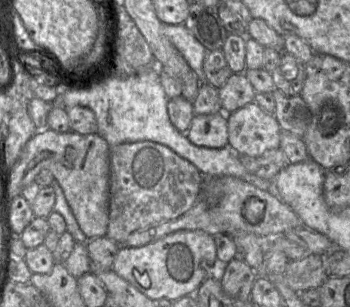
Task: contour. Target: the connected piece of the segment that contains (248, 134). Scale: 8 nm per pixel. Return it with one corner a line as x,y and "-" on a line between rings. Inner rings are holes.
256,102
227,114
228,147
235,153
259,157
266,151
280,148
281,128
274,114
264,111

